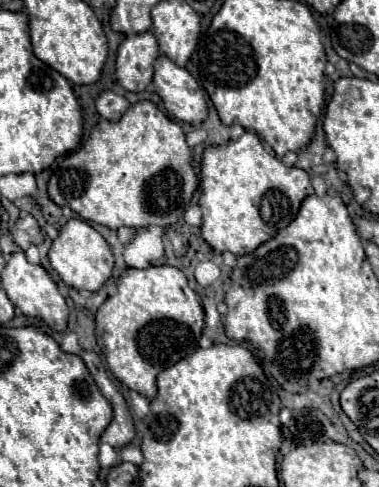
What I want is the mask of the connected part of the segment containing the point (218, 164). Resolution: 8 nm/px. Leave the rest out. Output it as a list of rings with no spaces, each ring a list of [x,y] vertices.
[[[245,131],[237,141],[205,149],[199,191],[203,239],[219,253],[231,251],[241,257],[253,253],[261,243],[275,237],[279,229],[287,227],[295,219],[301,201],[313,193],[313,187],[303,169],[285,167],[263,147],[255,133]]]

